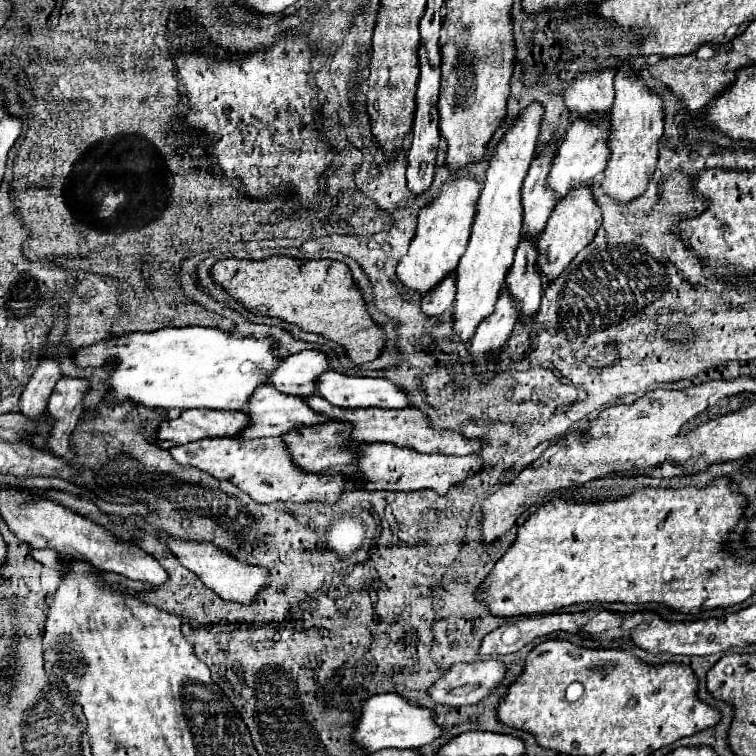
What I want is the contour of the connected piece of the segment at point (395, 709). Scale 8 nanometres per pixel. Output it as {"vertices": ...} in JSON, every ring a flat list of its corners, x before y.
{"vertices":[[378,694,362,702,362,716,354,732,354,740,368,752,382,748,422,748,444,736,444,726,436,722,434,710,410,704,400,694]]}

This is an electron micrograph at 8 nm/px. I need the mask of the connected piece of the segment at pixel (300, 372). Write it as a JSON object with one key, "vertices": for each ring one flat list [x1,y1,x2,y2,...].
{"vertices":[[306,350,284,360,284,366,272,374,272,386,286,394,314,396,318,378,330,370,330,358,322,350]]}

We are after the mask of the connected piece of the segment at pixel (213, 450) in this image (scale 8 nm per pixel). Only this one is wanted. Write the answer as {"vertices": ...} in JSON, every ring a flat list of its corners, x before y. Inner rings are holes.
{"vertices":[[206,438,170,450,172,458,182,466,194,466,214,478,228,480,260,504,270,502,324,502,336,504,344,492,358,490,354,478,344,474,310,474,294,466,292,456,280,438]]}

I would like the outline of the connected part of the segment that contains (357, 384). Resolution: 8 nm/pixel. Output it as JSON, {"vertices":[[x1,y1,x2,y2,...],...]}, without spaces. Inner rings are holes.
{"vertices":[[334,370,320,378,320,396,326,398,330,404,342,408,378,406,400,410,412,406,412,402,408,400,408,392,388,378,346,376]]}

